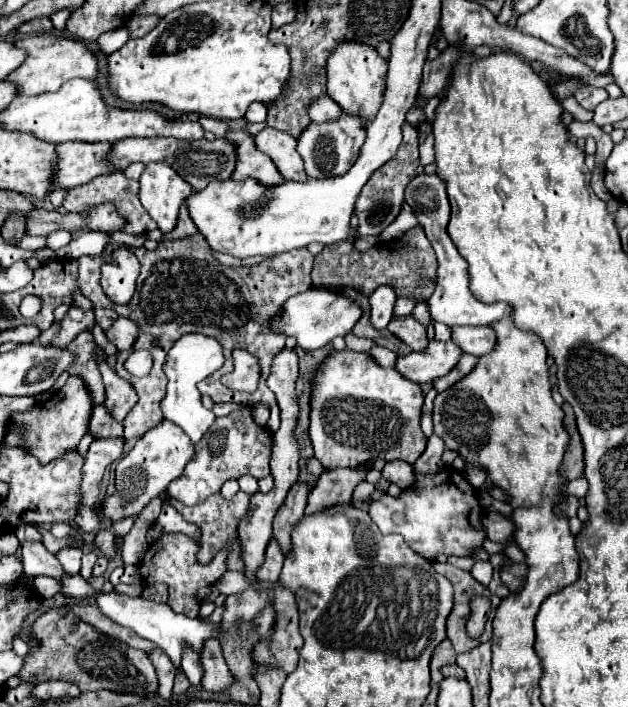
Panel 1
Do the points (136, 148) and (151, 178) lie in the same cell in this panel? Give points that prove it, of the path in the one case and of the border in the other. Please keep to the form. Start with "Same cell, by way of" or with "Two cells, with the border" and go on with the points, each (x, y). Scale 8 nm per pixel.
Two cells, with the border (145, 166), (148, 166), (150, 163), (166, 163), (168, 167), (173, 167), (174, 171), (177, 171), (179, 175)

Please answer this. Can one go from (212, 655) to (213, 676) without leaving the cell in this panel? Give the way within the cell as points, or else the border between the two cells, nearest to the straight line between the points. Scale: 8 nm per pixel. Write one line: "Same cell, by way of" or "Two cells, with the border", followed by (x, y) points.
Same cell, by way of (204, 657)

